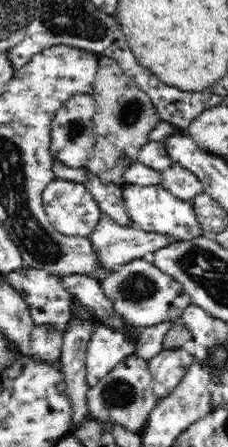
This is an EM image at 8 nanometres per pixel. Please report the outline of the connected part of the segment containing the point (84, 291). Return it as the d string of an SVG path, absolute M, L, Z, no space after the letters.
M68 274L61 277L62 285L72 293L80 304L92 307L100 317L100 325L124 327L125 322L115 314L110 299L103 293L98 280L84 274Z

